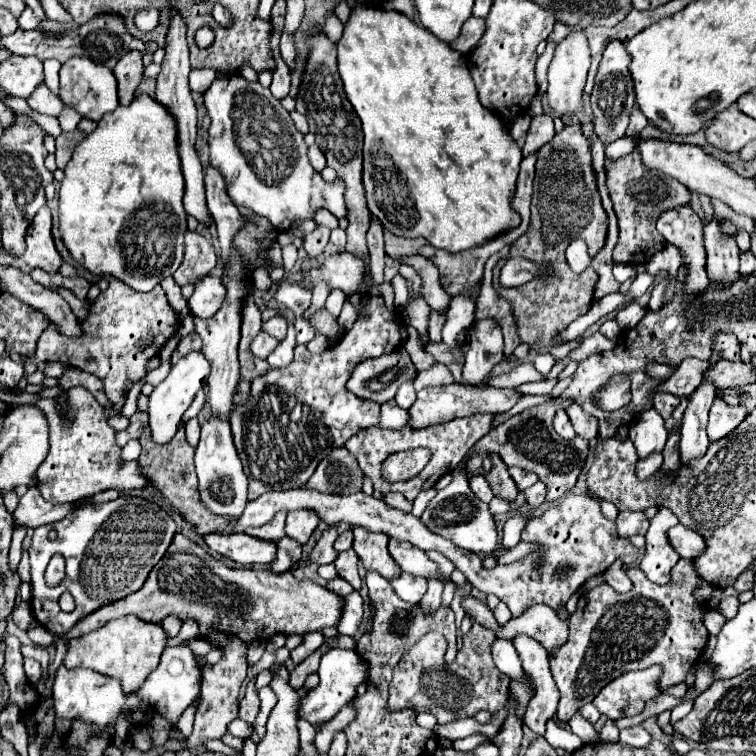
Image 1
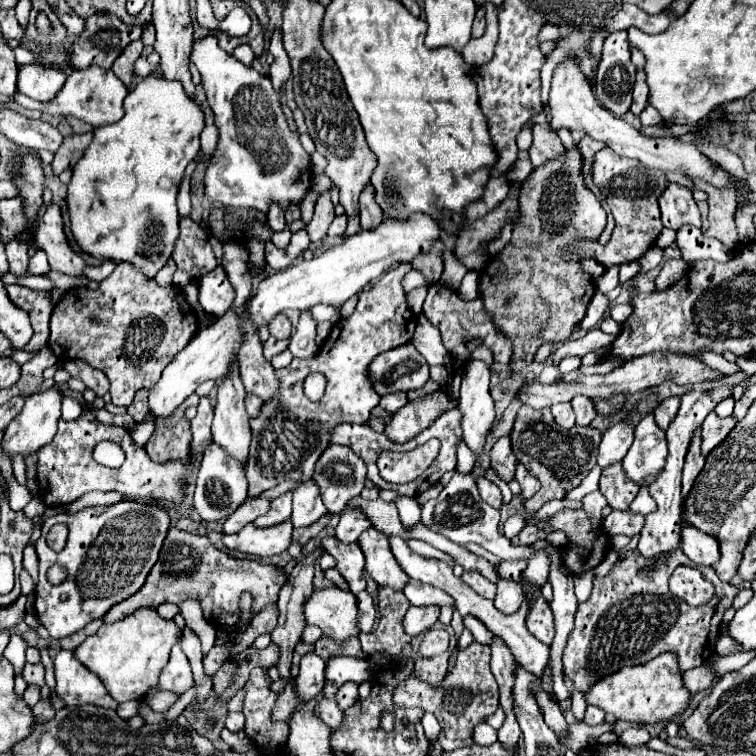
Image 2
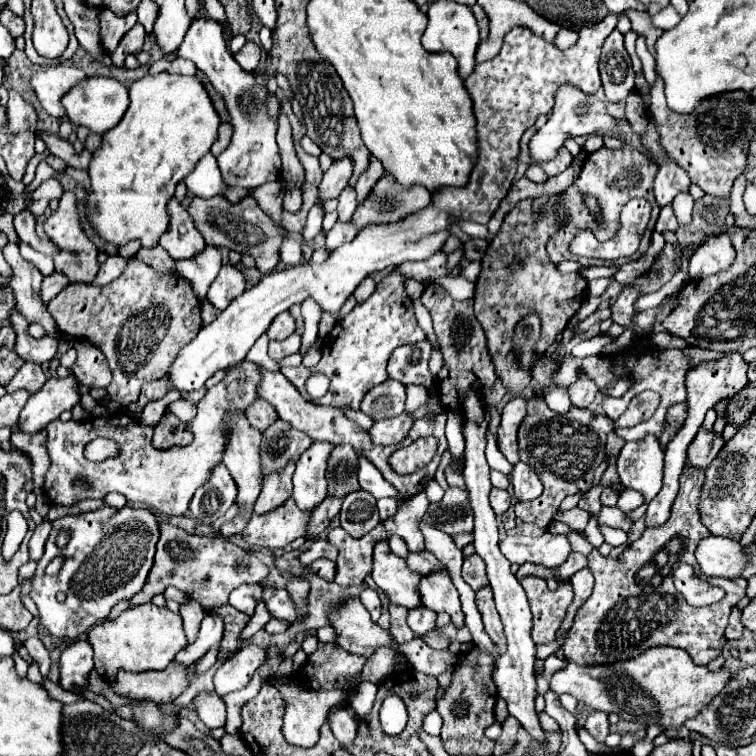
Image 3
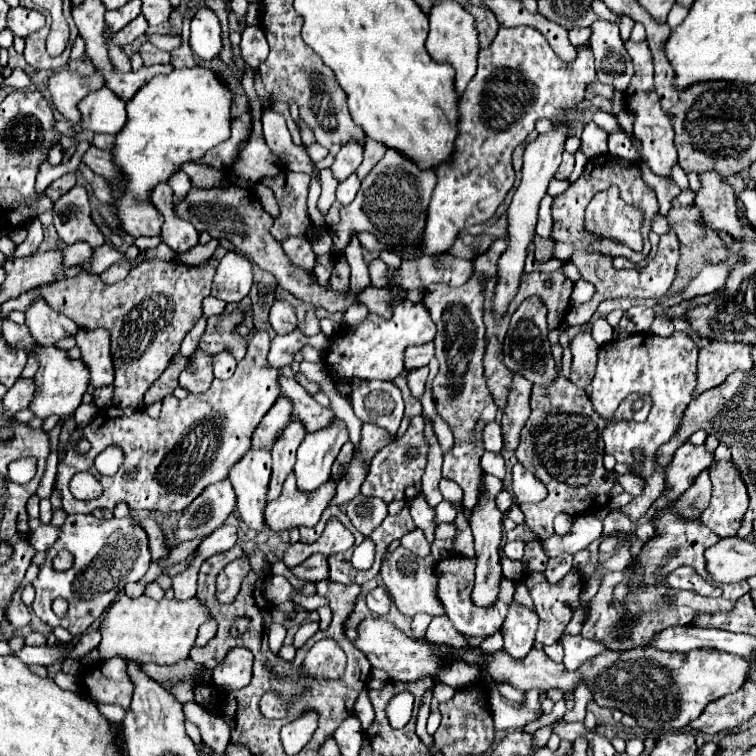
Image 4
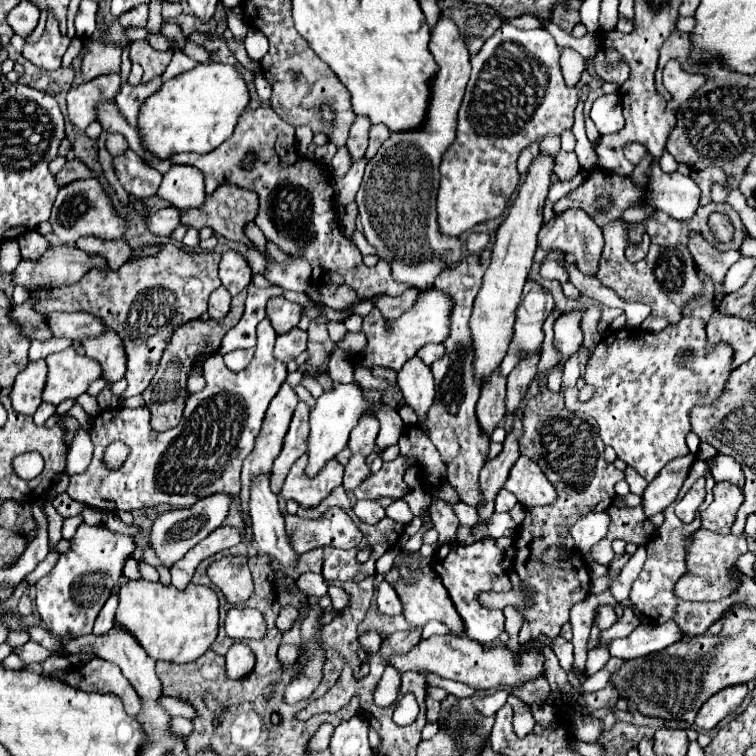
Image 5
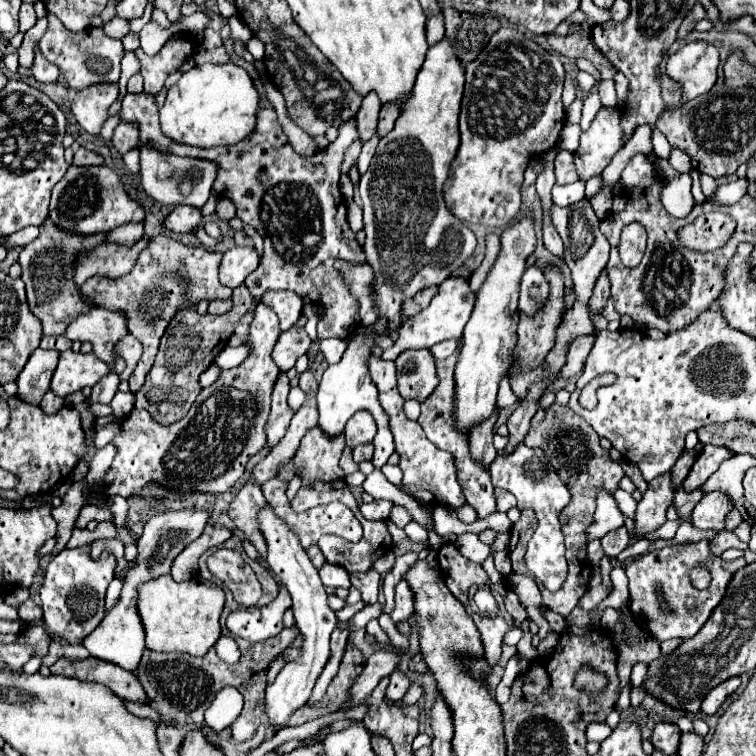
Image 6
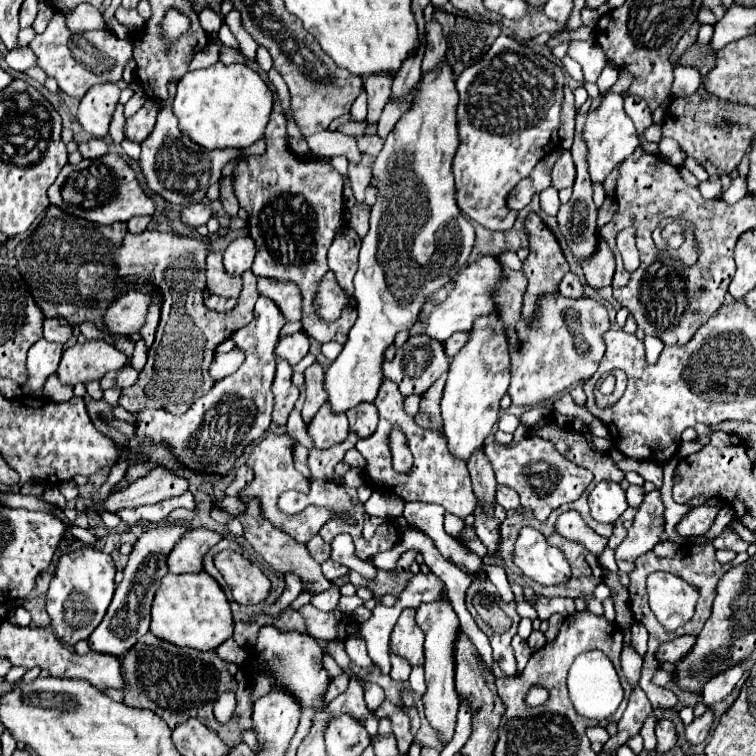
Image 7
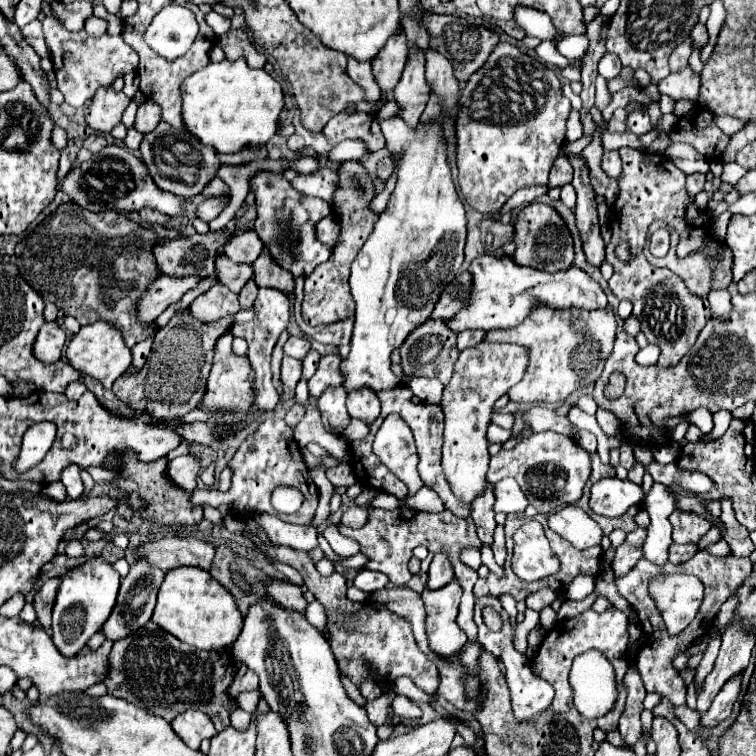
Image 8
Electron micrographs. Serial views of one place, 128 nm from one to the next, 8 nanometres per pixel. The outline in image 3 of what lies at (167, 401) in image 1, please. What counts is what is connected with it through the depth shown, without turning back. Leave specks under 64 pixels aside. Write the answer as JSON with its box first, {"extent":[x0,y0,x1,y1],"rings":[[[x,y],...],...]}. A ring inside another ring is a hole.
{"extent":[168,12,622,392],"rings":[[[610,12],[600,24],[582,28],[578,42],[568,50],[558,50],[554,44],[534,36],[528,28],[512,28],[504,36],[500,54],[490,62],[478,64],[474,72],[466,78],[466,88],[474,100],[474,114],[478,120],[476,128],[480,150],[470,182],[464,188],[438,190],[436,194],[432,194],[430,206],[398,222],[364,226],[352,242],[330,250],[328,258],[320,264],[300,262],[296,266],[266,274],[254,288],[232,300],[230,306],[222,310],[212,324],[202,326],[200,334],[178,352],[172,368],[168,370],[168,390],[190,392],[202,388],[214,372],[234,368],[246,358],[252,344],[268,330],[268,326],[280,312],[290,310],[290,306],[294,304],[302,304],[306,298],[316,300],[322,310],[338,318],[342,304],[348,300],[348,296],[352,296],[352,292],[366,276],[400,266],[408,260],[424,260],[436,254],[450,236],[448,226],[452,224],[454,216],[478,224],[488,224],[514,182],[518,142],[522,134],[536,122],[538,116],[552,110],[554,92],[558,90],[558,86],[570,82],[586,94],[594,94],[602,86],[598,74],[600,48],[608,34],[616,28],[620,16],[622,14]]]}

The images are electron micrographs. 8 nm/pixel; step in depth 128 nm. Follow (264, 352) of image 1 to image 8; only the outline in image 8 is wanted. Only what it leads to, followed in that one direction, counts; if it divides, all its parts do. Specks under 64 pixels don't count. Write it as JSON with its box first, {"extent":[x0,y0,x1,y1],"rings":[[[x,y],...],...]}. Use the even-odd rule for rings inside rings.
{"extent":[284,336,310,360],"rings":[[[290,336],[288,342],[284,344],[284,354],[292,356],[296,360],[302,360],[310,352],[310,340],[302,336]]]}

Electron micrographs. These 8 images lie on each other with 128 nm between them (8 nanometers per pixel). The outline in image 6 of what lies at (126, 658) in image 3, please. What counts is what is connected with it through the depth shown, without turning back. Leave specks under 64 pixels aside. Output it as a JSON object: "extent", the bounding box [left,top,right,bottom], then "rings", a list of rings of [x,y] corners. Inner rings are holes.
{"extent":[136,574,224,656],"rings":[[[166,574],[140,584],[136,608],[140,612],[140,620],[144,622],[148,650],[204,656],[220,638],[218,620],[224,608],[224,590],[202,578],[174,582],[172,576]]]}

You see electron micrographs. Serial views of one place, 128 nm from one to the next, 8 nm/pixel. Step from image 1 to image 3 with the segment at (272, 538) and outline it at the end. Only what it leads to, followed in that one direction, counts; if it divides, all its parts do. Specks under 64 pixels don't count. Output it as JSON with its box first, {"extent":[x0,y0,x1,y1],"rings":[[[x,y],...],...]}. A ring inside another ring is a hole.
{"extent":[254,464,294,514],"rings":[[[288,464],[282,474],[274,472],[264,480],[262,492],[254,504],[256,514],[268,514],[272,508],[278,508],[292,496],[292,472],[294,464]]]}

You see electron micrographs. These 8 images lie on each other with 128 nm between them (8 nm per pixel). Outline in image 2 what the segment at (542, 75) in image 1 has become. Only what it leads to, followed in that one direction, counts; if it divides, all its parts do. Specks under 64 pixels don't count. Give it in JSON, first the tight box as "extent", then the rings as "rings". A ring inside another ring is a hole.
{"extent":[540,24,560,42],"rings":[[[546,24],[540,30],[540,42],[556,42],[560,38],[560,28],[554,24]]]}

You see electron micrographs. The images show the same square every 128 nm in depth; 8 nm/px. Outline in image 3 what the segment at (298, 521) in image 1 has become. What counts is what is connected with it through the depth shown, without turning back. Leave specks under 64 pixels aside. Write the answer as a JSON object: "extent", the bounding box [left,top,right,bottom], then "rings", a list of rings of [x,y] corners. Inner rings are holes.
{"extent":[294,442,332,512],"rings":[[[314,442],[304,456],[296,462],[294,472],[294,502],[302,512],[312,512],[320,500],[326,498],[326,460],[332,452],[332,444]]]}

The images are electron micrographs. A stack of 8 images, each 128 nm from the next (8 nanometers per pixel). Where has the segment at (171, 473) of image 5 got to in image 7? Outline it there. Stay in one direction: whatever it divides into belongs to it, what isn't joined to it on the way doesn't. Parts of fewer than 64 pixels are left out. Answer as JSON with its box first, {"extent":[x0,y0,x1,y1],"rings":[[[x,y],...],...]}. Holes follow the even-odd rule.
{"extent":[134,298,286,476],"rings":[[[258,298],[254,308],[254,326],[240,328],[232,338],[244,352],[246,360],[242,366],[224,380],[216,382],[208,394],[198,398],[190,410],[182,416],[170,416],[166,410],[142,410],[134,414],[134,428],[138,442],[166,444],[174,458],[196,474],[218,474],[228,476],[242,456],[246,446],[260,440],[270,428],[272,414],[272,380],[276,372],[274,346],[278,334],[286,324],[282,312],[272,300]]]}

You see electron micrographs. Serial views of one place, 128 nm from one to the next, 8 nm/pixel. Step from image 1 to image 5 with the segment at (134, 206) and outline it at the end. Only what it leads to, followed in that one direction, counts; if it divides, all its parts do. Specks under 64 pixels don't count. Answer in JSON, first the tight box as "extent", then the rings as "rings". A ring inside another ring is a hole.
{"extent":[138,64,248,236],"rings":[[[198,64],[196,68],[164,82],[140,108],[138,132],[142,146],[156,158],[166,160],[176,152],[210,152],[228,136],[242,110],[248,106],[248,88],[242,74],[228,64]],[[170,206],[148,216],[146,228],[156,236],[168,236],[180,224],[180,210]]]}

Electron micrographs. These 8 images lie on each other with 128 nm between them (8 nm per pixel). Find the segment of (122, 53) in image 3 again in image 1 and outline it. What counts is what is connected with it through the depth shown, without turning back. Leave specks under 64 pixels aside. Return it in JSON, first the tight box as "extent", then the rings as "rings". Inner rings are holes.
{"extent":[114,52,144,106],"rings":[[[128,52],[114,68],[114,76],[118,80],[118,102],[122,106],[128,106],[134,98],[134,92],[138,90],[138,84],[142,82],[144,64],[140,52]]]}

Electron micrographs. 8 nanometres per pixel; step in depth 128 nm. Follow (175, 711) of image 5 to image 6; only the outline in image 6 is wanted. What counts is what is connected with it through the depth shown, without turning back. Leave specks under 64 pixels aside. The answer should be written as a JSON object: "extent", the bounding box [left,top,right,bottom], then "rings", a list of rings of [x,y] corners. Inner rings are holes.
{"extent":[50,658,148,704],"rings":[[[86,658],[78,662],[70,660],[60,660],[50,667],[52,674],[84,680],[84,682],[100,682],[108,686],[116,696],[128,700],[128,702],[138,702],[138,704],[148,704],[148,698],[144,696],[144,688],[140,682],[120,666],[112,662],[104,662],[98,658]]]}

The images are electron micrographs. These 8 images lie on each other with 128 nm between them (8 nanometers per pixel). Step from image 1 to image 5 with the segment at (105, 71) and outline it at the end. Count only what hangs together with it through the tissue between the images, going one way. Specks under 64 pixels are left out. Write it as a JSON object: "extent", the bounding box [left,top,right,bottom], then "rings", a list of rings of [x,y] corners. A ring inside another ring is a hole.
{"extent":[96,100,146,158],"rings":[[[108,100],[104,104],[96,104],[96,120],[102,124],[102,130],[106,132],[118,132],[122,134],[130,148],[140,156],[144,158],[146,150],[140,146],[140,136],[136,132],[136,128],[132,128],[128,124],[128,120],[124,120],[124,116],[120,114],[120,108],[116,108],[116,102],[114,100]]]}

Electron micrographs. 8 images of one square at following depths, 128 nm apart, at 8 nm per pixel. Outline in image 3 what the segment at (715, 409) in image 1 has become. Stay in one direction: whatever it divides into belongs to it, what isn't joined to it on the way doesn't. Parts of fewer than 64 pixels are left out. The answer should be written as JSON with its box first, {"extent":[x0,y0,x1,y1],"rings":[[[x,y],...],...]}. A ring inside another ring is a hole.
{"extent":[688,430,724,468],"rings":[[[700,430],[688,448],[688,460],[692,466],[706,468],[718,456],[722,446],[724,446],[722,434],[716,434],[714,430]]]}

